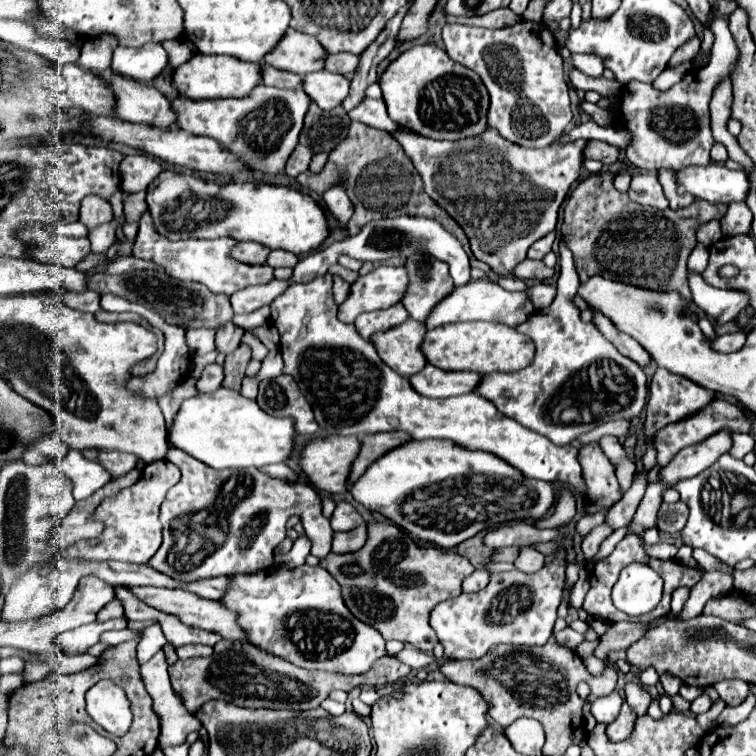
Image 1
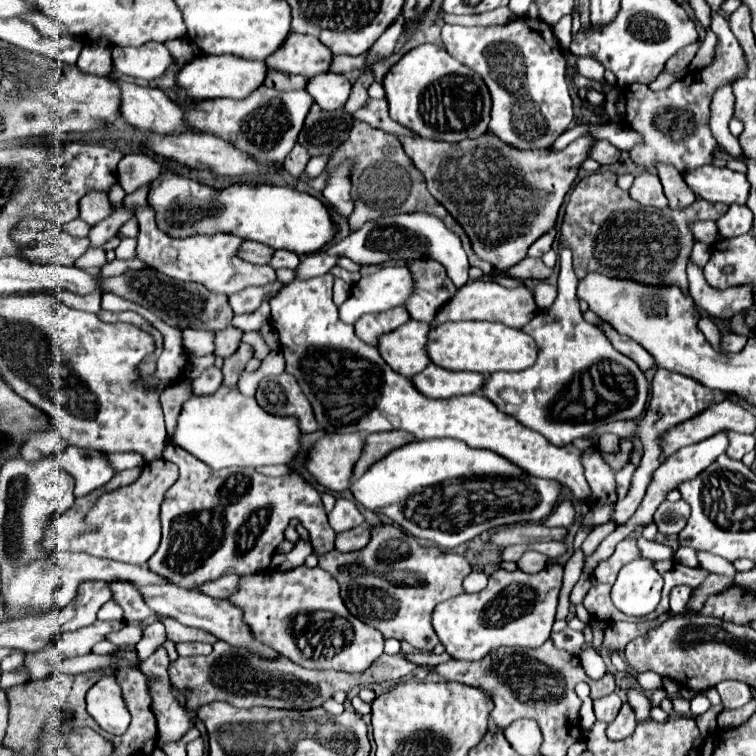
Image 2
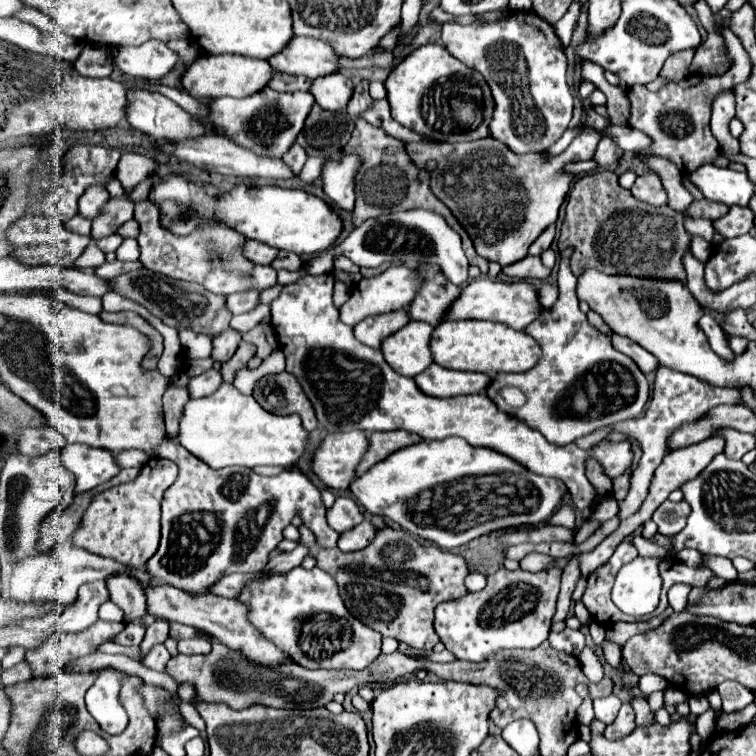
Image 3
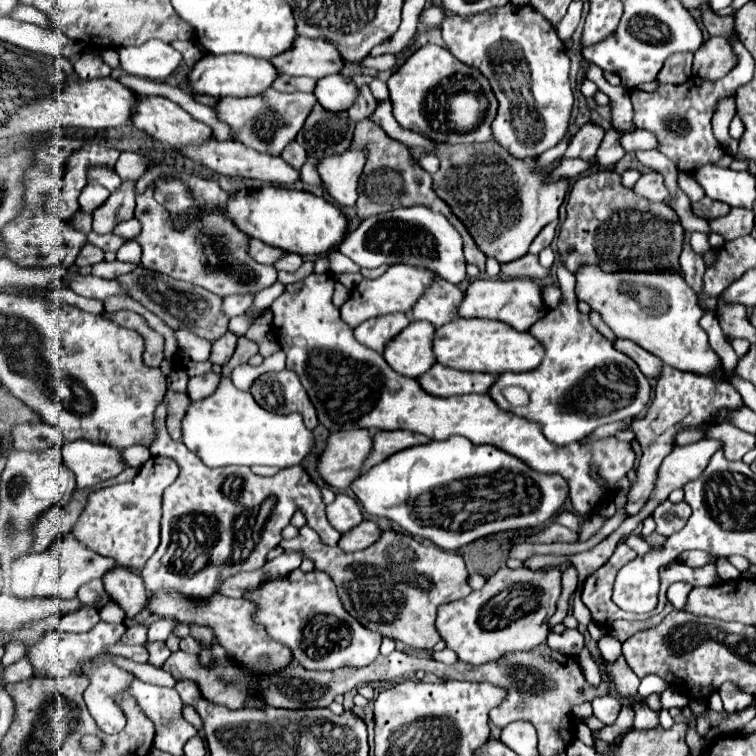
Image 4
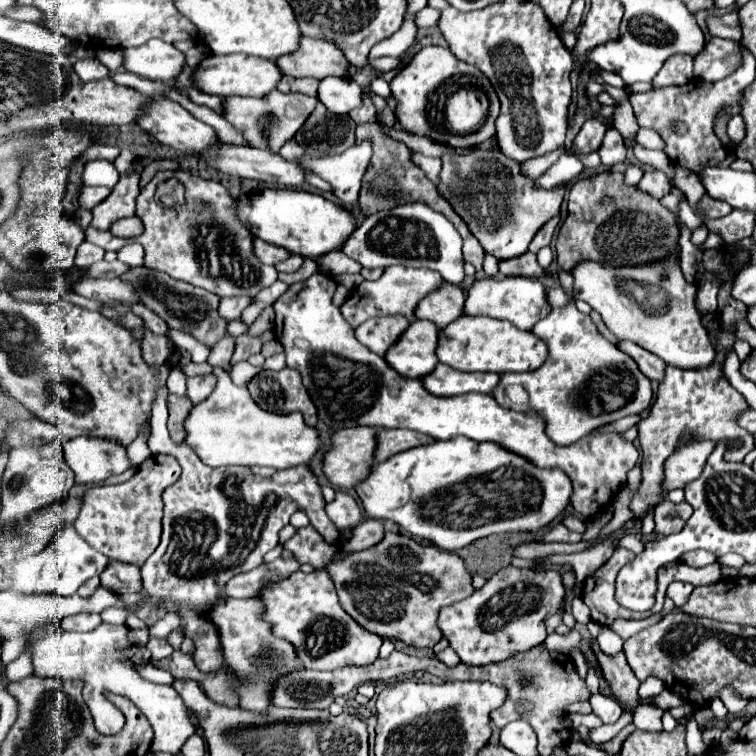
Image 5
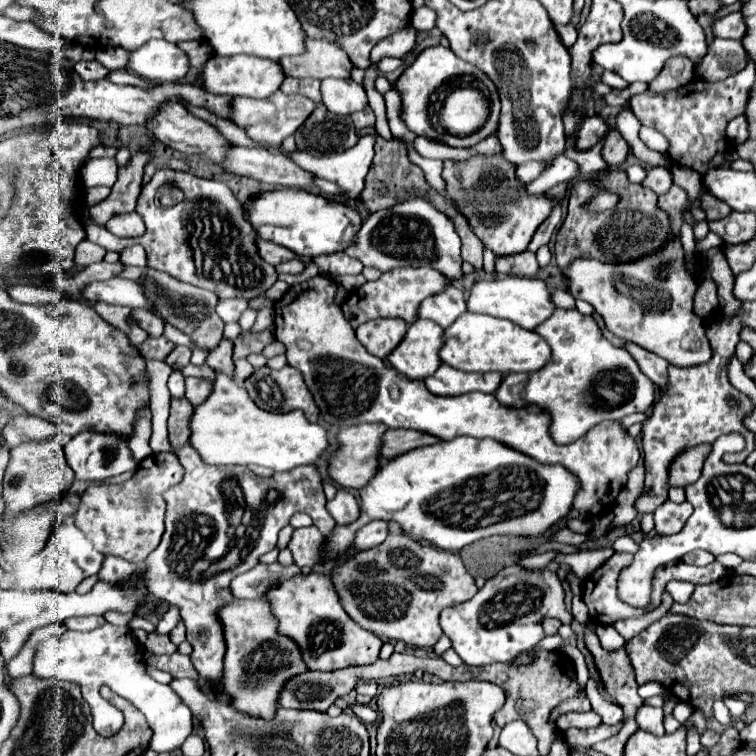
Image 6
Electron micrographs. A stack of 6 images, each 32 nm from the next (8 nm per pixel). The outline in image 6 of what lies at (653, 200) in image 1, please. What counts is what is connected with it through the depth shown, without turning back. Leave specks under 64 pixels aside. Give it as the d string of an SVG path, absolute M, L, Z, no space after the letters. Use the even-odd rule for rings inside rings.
M650 168L650 170L648 170L648 176L644 178L642 184L648 186L656 196L662 196L664 192L670 190L670 186L672 186L672 176L670 176L670 172L664 170L664 168Z

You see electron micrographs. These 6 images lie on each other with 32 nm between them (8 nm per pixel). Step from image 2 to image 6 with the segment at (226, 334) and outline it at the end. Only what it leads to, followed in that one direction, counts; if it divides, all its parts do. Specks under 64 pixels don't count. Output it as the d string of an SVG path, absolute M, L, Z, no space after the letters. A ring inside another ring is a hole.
M222 338L220 344L214 350L210 350L206 364L210 368L214 368L214 370L222 370L224 374L232 376L232 372L234 372L234 364L232 364L232 340Z

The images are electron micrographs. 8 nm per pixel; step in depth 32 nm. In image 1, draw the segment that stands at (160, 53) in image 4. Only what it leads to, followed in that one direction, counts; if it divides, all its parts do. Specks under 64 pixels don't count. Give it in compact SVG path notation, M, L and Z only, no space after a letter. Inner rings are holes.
M148 42L140 48L118 46L112 58L112 70L146 84L150 84L164 70L166 64L168 54L156 42Z

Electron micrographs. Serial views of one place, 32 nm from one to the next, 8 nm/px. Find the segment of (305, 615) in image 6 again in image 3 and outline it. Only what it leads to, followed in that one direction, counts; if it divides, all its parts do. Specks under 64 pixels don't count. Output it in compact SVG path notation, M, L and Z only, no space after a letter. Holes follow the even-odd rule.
M302 566L290 570L288 574L272 574L262 576L258 580L248 582L242 592L236 596L242 604L248 604L248 622L276 648L288 654L292 662L304 668L326 668L326 670L364 670L368 668L382 652L382 636L380 632L368 628L360 620L356 620L342 604L338 594L338 584L320 568L306 570Z

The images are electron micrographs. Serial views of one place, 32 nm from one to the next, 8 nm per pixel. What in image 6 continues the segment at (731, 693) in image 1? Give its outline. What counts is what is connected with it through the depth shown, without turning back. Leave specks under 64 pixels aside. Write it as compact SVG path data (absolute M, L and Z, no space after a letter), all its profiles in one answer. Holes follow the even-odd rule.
M732 696L724 698L724 704L728 706L728 710L730 710L730 714L732 714L732 718L734 718L734 720L738 720L738 718L742 716L744 708L746 708L746 704L744 704L742 700L736 700L736 698L732 698Z

